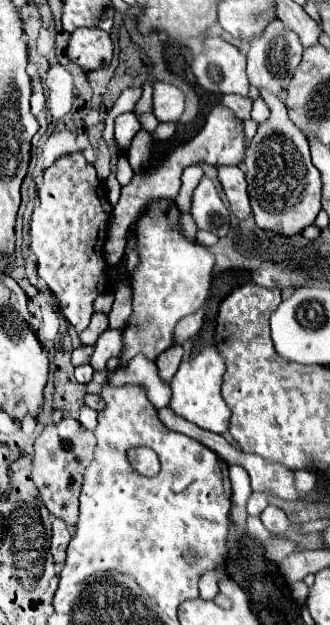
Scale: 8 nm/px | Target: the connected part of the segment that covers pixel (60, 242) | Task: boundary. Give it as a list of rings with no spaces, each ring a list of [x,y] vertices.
[[[81,153],[57,159],[47,171],[39,191],[39,205],[31,217],[31,249],[37,255],[39,277],[59,301],[65,319],[81,333],[93,315],[93,301],[109,289],[103,245],[107,239],[111,205],[93,165]]]

